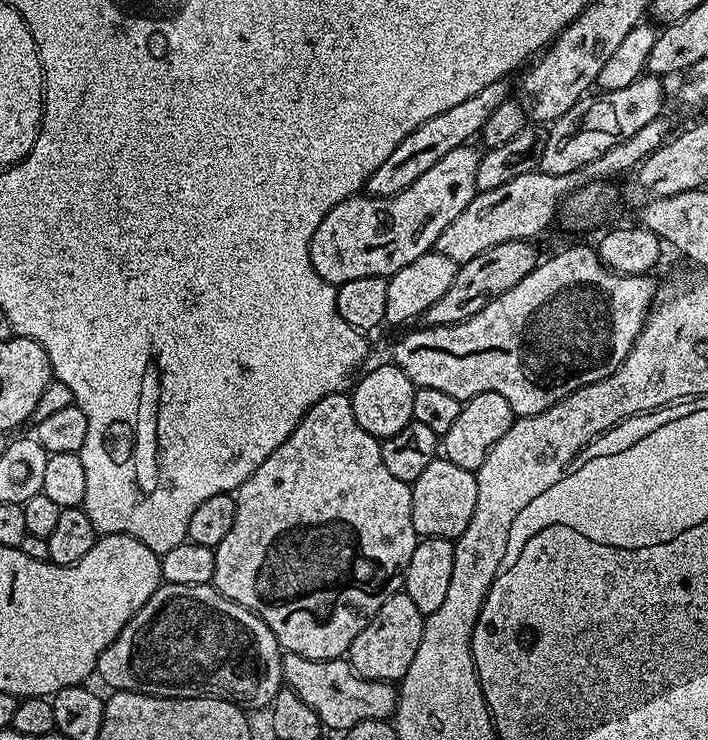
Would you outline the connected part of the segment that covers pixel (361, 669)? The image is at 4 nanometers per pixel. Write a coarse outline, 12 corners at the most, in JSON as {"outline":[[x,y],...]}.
{"outline":[[394,593],[348,647],[367,680],[403,680],[425,613]]}

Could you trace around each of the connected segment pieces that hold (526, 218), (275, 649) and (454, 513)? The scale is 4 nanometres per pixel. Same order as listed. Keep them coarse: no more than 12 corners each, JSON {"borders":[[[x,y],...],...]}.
{"borders":[[[649,122],[570,174],[534,171],[477,192],[438,234],[457,266],[532,240],[577,188],[631,173],[669,139]],[[164,582],[106,646],[117,692],[267,709],[270,626],[212,584]],[[437,458],[412,483],[417,537],[456,541],[478,506],[476,473]]]}

